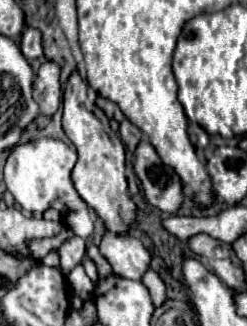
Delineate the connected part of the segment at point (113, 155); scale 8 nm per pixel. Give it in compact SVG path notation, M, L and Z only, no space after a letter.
M73 73L65 87L63 129L79 153L79 161L71 173L79 197L103 219L107 231L123 237L129 235L131 225L137 221L137 205L127 187L125 147L119 135L109 127L105 113L87 99L87 85L79 73Z

